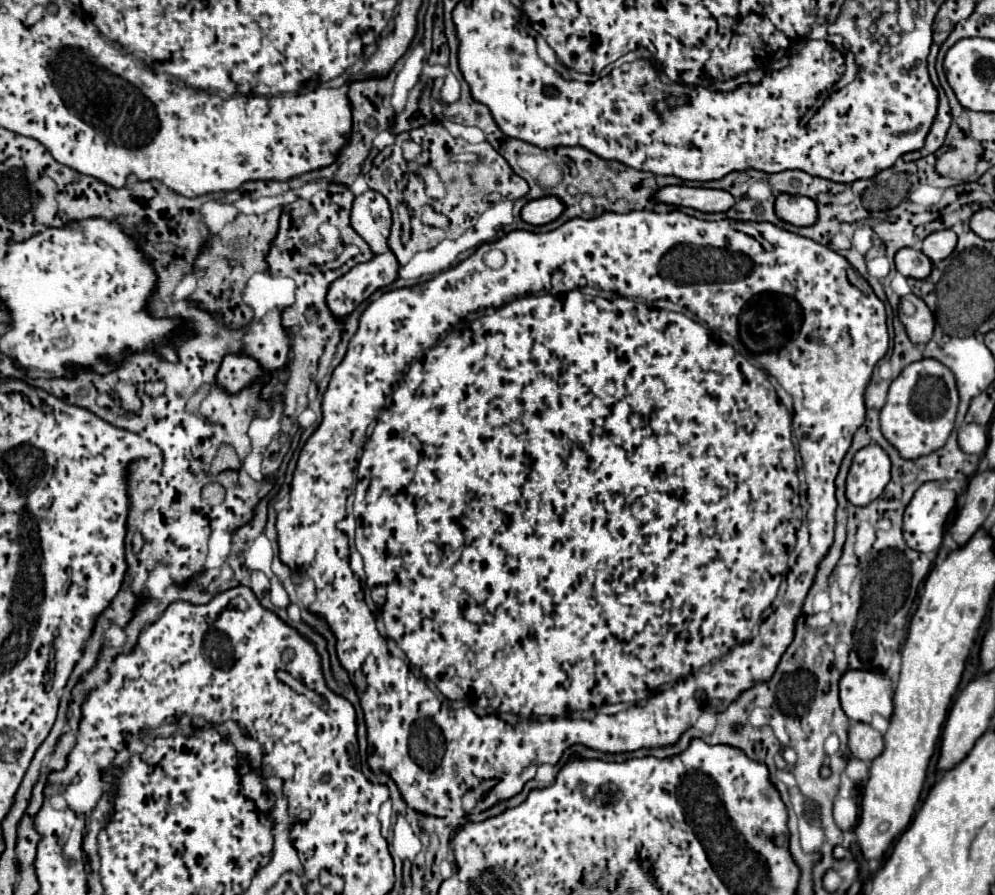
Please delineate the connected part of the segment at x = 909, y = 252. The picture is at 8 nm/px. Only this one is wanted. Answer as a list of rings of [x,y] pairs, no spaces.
[[[900,249],[896,253],[896,269],[904,277],[926,279],[932,271],[932,261],[920,249]]]

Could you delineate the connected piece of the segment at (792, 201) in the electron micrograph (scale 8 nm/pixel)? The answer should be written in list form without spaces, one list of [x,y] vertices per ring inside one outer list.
[[[780,193],[776,197],[774,203],[776,215],[786,221],[792,223],[796,227],[808,227],[816,223],[816,203],[810,197],[790,197],[788,193]]]

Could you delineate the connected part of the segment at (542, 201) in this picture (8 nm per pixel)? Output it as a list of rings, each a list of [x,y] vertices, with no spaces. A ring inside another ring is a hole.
[[[548,195],[548,197],[540,197],[540,199],[528,201],[522,207],[520,217],[522,217],[522,221],[526,221],[530,225],[546,225],[546,223],[554,221],[562,211],[564,211],[562,201]]]

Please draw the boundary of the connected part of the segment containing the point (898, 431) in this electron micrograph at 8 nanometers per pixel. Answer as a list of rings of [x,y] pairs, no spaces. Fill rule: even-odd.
[[[936,359],[910,363],[890,385],[886,405],[880,413],[882,435],[898,449],[902,459],[918,459],[940,449],[954,429],[958,391],[952,371]]]

